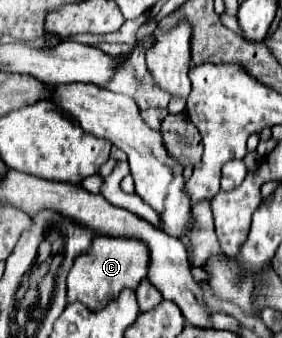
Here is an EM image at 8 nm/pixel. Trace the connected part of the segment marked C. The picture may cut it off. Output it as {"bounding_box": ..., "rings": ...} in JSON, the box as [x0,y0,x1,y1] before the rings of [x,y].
{"bounding_box":[67,235,149,311],"rings":[[[97,235],[91,249],[79,255],[67,275],[67,301],[79,301],[91,311],[101,311],[121,289],[137,289],[141,279],[147,275],[149,251],[137,239],[117,239]]]}

